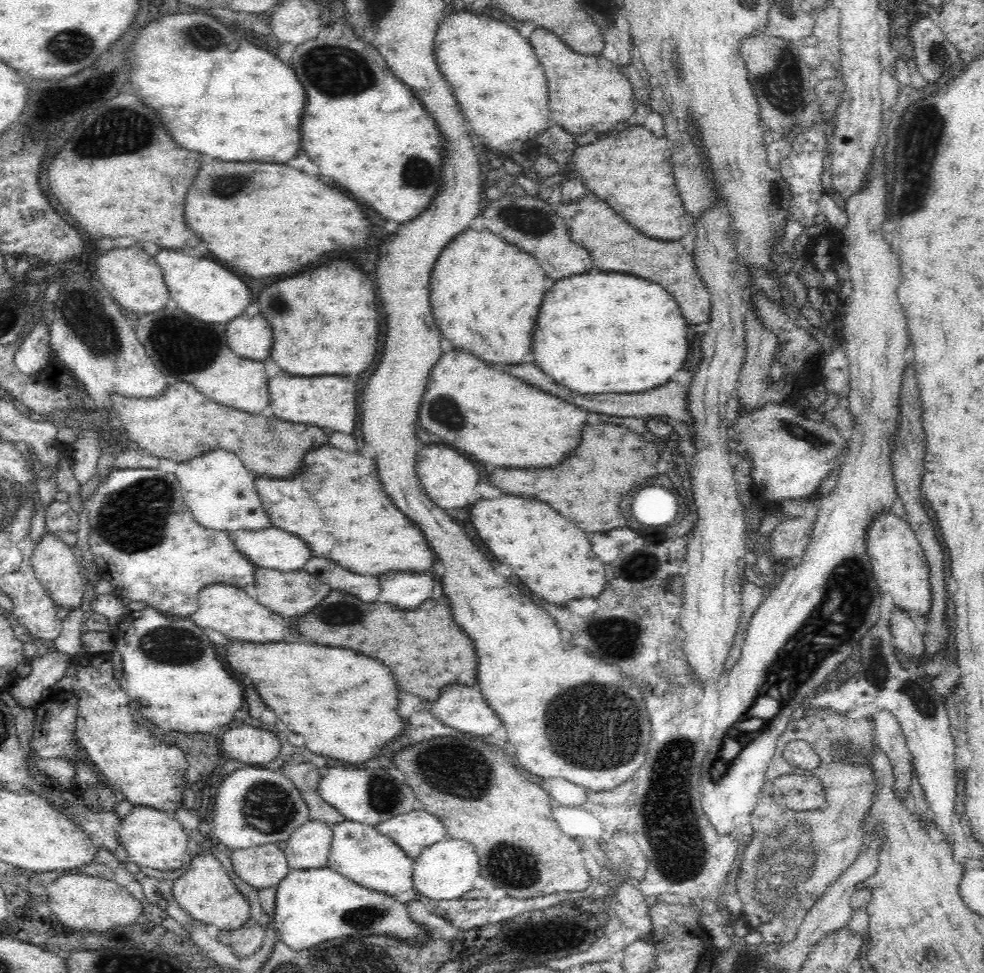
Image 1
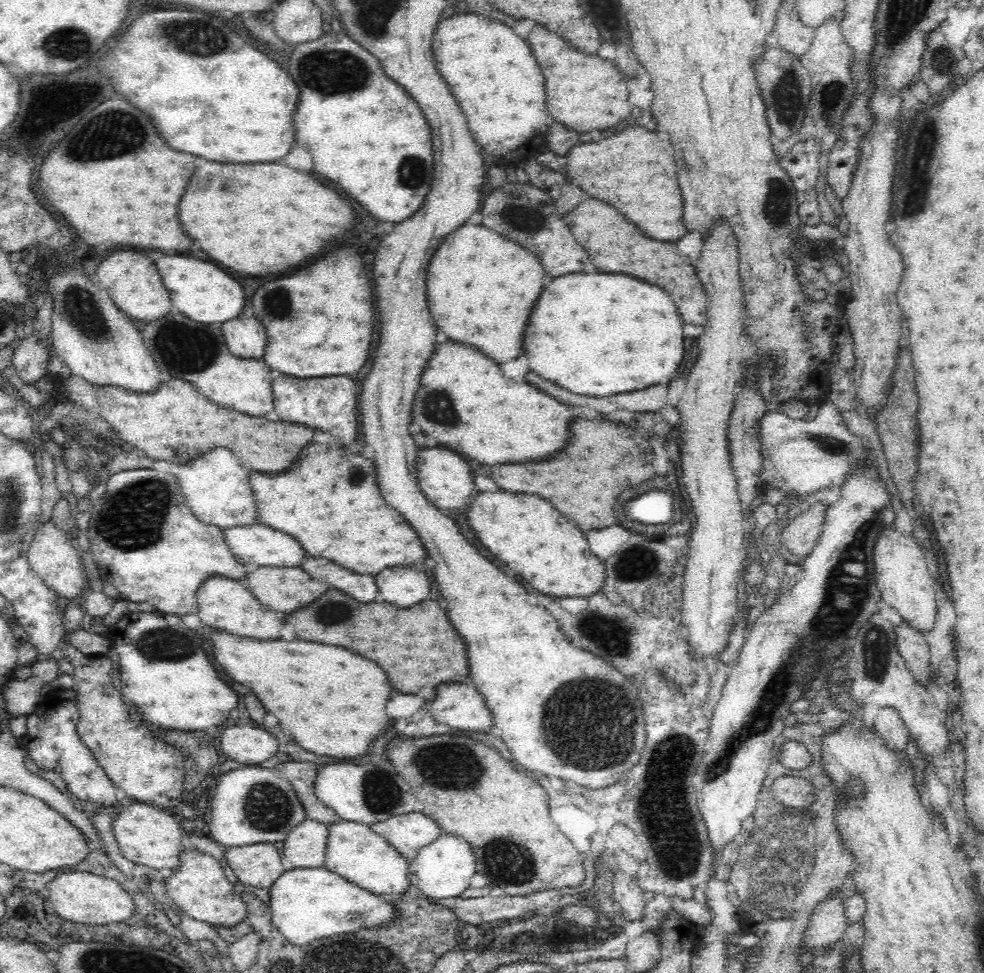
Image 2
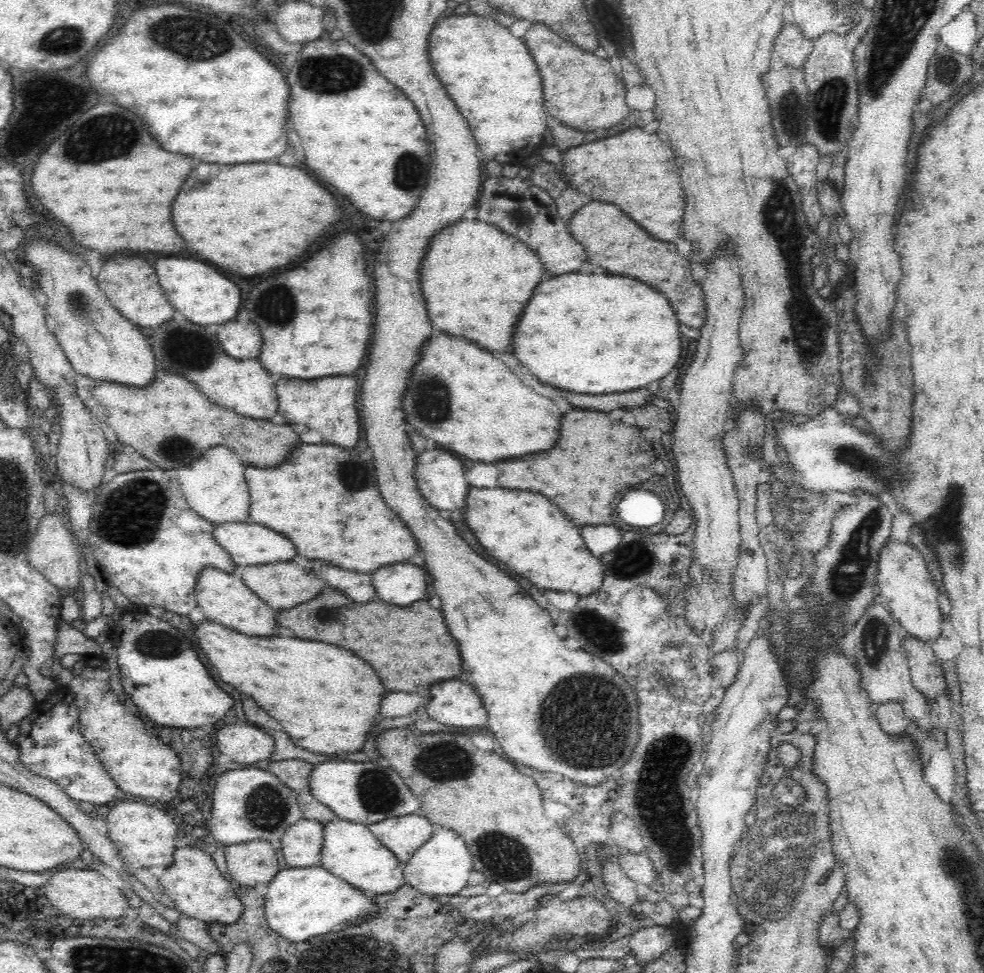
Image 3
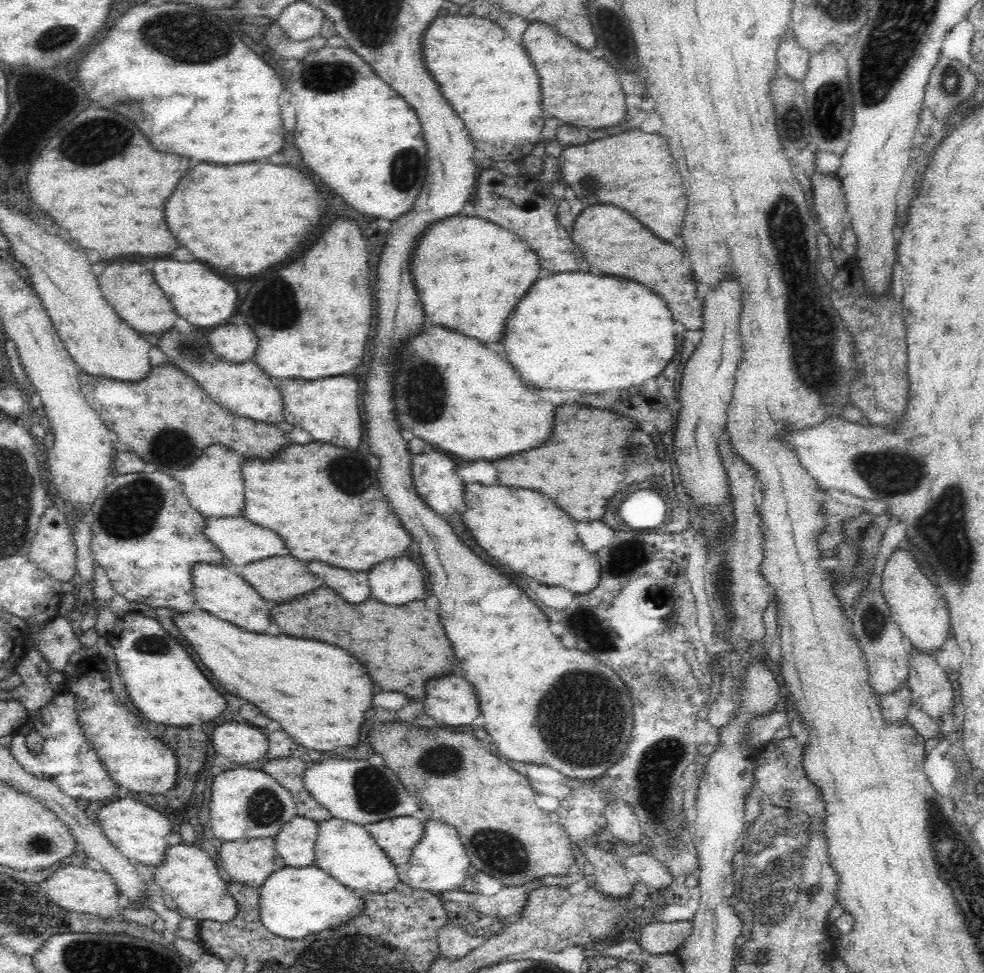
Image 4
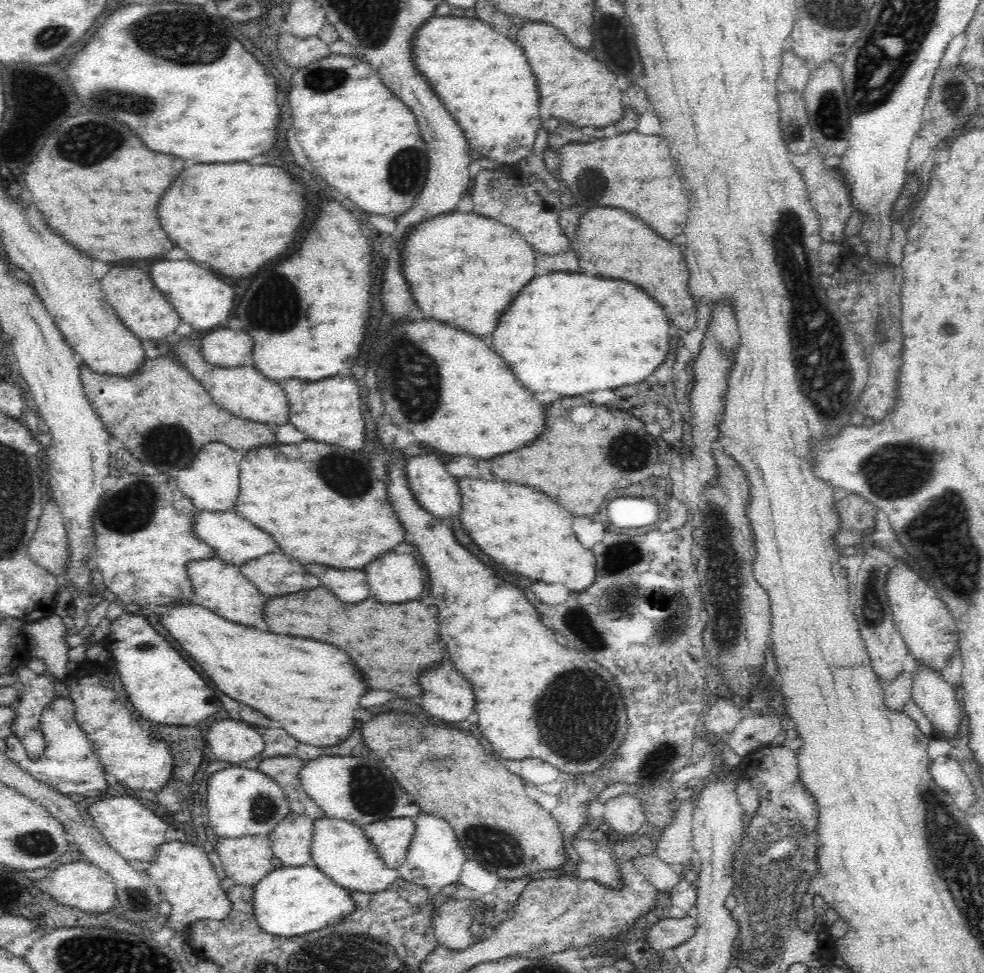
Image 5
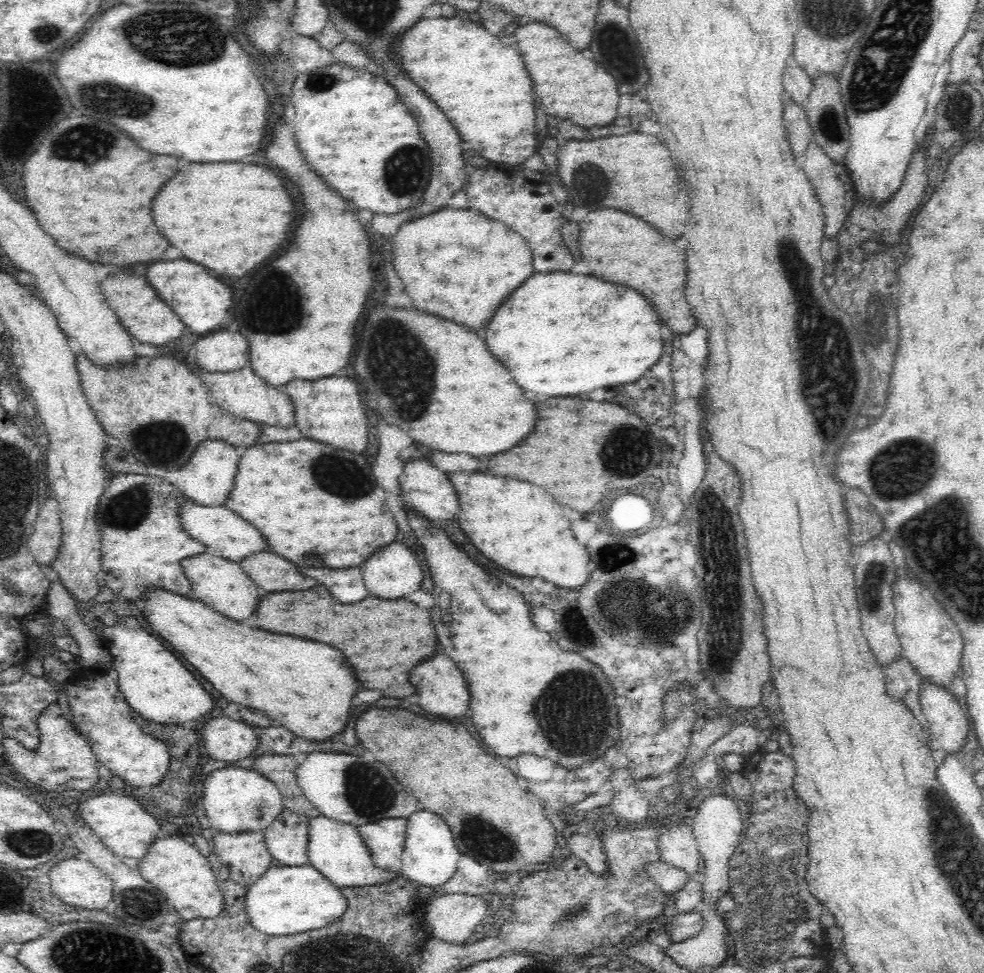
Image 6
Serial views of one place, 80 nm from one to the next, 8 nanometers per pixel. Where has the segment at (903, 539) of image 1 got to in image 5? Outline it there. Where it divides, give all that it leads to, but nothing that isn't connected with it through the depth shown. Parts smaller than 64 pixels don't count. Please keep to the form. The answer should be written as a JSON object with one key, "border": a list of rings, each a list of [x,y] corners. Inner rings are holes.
{"border":[[[899,560],[890,569],[886,590],[893,610],[895,628],[901,635],[908,653],[920,666],[926,666],[941,674],[941,670],[954,658],[953,652],[959,648],[954,617],[949,610],[946,610],[942,600],[938,600],[938,596],[918,578],[918,575]]]}

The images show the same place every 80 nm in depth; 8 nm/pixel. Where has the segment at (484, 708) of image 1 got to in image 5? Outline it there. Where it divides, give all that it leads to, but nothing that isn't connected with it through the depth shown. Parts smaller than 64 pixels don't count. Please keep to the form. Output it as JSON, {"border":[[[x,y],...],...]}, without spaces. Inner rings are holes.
{"border":[[[450,660],[420,674],[422,708],[444,722],[460,722],[472,714],[474,692]]]}

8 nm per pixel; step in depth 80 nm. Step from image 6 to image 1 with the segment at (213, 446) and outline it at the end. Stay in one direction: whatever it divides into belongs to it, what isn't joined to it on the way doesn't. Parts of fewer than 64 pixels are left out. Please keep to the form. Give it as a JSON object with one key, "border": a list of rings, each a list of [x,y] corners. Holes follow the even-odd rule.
{"border":[[[218,449],[179,463],[175,477],[181,484],[187,508],[204,528],[232,532],[271,527],[270,517],[264,513],[254,486],[256,476],[232,452]]]}

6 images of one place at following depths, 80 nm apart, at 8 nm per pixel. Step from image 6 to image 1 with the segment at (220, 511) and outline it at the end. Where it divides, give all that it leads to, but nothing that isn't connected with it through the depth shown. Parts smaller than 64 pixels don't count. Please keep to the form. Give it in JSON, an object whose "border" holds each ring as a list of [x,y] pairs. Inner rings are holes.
{"border":[[[274,526],[260,530],[232,530],[228,531],[228,536],[256,569],[300,570],[310,558],[310,550],[302,540]]]}

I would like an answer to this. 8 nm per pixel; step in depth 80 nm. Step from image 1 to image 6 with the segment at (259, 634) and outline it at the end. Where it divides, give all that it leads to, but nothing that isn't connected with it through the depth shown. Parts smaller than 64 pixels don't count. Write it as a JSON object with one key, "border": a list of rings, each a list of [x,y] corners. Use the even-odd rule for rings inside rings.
{"border":[[[206,551],[196,556],[186,556],[179,563],[184,575],[190,581],[189,596],[202,601],[216,612],[221,612],[230,620],[244,620],[254,614],[258,598],[263,592],[252,582],[239,563],[226,560],[224,556],[214,556],[213,553]]]}

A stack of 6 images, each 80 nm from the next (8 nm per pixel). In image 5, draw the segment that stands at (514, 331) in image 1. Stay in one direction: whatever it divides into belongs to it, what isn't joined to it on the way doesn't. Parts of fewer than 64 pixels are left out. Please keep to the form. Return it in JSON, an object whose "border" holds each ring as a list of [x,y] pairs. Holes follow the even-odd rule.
{"border":[[[473,210],[433,216],[408,230],[402,240],[400,269],[420,312],[434,308],[434,314],[446,314],[424,318],[446,322],[481,339],[494,332],[502,312],[522,286],[536,276],[534,249],[522,235]]]}

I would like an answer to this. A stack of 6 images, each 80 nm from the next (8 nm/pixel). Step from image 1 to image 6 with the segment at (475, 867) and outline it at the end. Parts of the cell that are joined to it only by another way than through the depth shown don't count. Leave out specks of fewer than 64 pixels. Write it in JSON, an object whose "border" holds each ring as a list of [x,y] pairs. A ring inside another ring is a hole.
{"border":[[[418,810],[406,818],[406,834],[401,856],[403,876],[408,876],[422,888],[440,886],[456,872],[460,854],[454,837],[442,817],[426,810]]]}

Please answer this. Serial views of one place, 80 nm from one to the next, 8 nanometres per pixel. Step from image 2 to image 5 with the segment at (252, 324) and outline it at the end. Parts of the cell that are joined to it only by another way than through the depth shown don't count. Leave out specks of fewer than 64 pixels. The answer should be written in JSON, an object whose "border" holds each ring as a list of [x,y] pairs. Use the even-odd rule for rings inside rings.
{"border":[[[214,330],[202,338],[200,355],[214,368],[252,365],[252,338],[242,330]]]}

